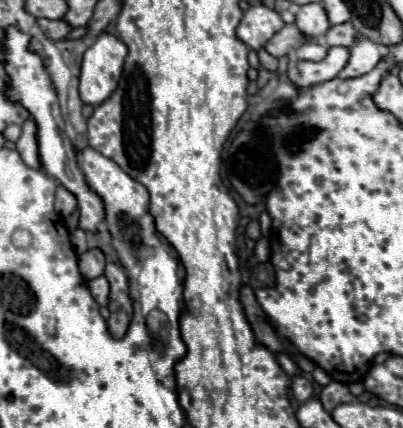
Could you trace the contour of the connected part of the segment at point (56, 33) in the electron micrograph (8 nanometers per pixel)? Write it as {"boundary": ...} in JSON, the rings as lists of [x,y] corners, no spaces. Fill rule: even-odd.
{"boundary":[[[38,19],[40,29],[50,37],[50,39],[64,39],[72,31],[72,27],[60,19],[60,21],[48,21],[48,19]]]}

